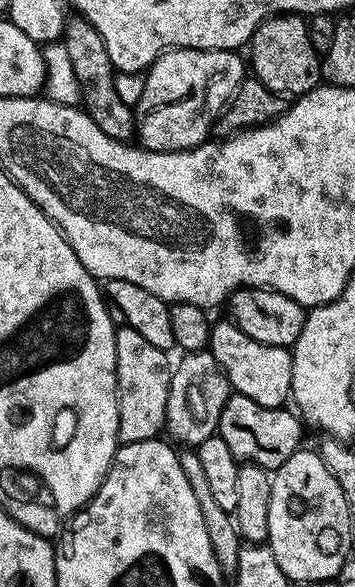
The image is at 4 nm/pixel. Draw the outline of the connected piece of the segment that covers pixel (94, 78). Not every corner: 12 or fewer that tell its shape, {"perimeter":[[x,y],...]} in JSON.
{"perimeter":[[69,19],[62,45],[82,107],[115,140],[136,136],[102,34]]}

